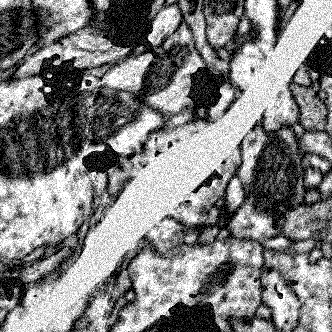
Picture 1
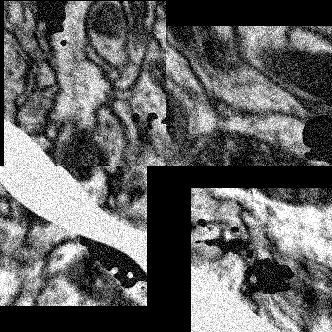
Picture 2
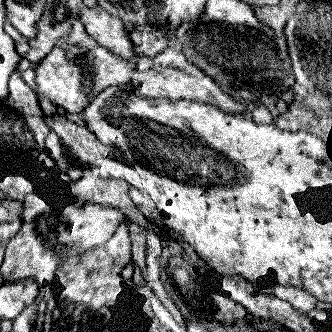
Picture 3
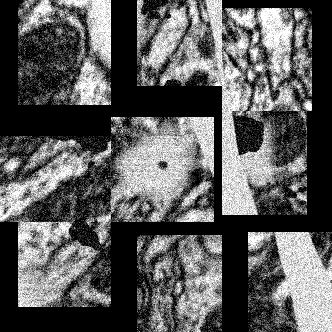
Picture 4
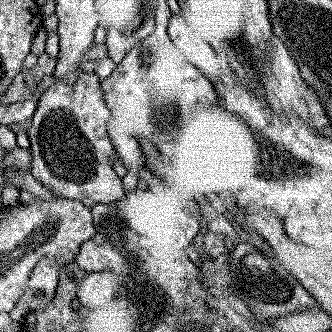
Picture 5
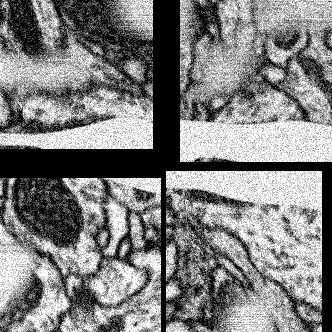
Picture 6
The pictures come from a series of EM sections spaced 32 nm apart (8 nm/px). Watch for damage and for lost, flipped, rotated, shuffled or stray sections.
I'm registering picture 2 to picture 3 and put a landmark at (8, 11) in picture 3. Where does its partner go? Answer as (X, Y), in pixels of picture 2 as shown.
(92, 41)

